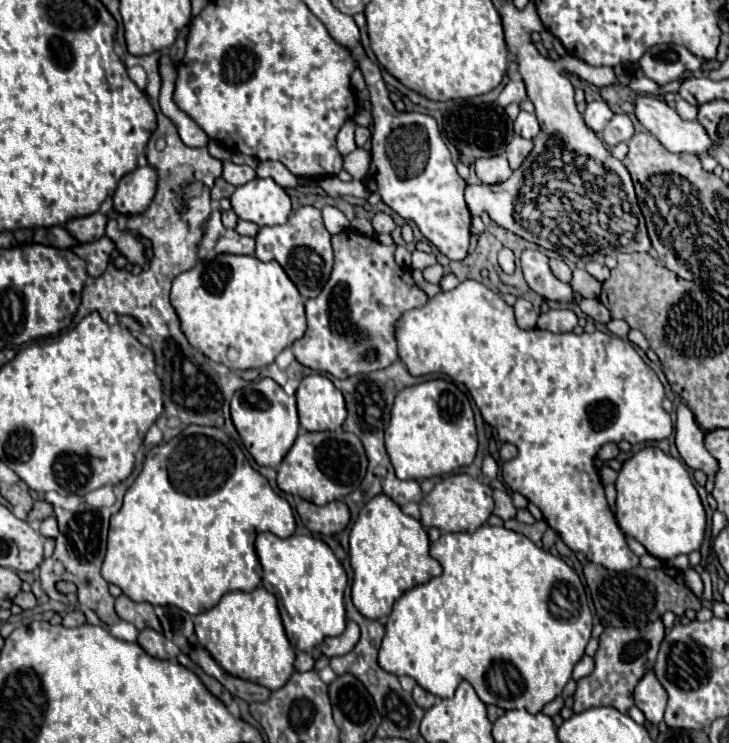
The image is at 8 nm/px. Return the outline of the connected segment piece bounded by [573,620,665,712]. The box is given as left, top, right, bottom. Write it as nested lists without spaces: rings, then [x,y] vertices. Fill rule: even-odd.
[[[661,620],[647,624],[643,630],[607,626],[599,638],[599,648],[593,656],[595,670],[577,682],[573,712],[585,712],[589,706],[613,706],[619,712],[627,712],[633,706],[633,688],[653,668],[663,636],[665,626]]]

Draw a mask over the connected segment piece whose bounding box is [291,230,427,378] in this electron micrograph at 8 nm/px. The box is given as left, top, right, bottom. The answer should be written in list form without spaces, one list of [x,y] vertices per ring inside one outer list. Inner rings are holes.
[[[343,230],[331,238],[333,250],[335,250],[335,266],[331,272],[331,278],[327,280],[325,288],[317,298],[305,300],[305,312],[307,312],[307,332],[301,340],[295,340],[291,350],[293,356],[307,368],[327,372],[335,378],[349,378],[353,374],[367,374],[375,370],[383,370],[391,366],[397,360],[397,342],[393,334],[393,324],[397,318],[411,310],[419,308],[427,302],[427,296],[423,290],[417,288],[417,284],[411,278],[409,268],[401,268],[395,264],[393,246],[383,246],[375,238],[367,238],[355,230]]]

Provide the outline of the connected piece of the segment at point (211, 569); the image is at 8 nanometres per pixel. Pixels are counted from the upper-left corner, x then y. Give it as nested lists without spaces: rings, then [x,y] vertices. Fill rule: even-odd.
[[[187,426],[181,434],[151,448],[145,456],[143,470],[125,492],[121,510],[111,516],[101,576],[119,586],[133,602],[177,606],[195,616],[211,610],[227,592],[251,592],[261,584],[263,570],[253,546],[259,532],[291,536],[295,532],[295,518],[289,502],[273,492],[267,478],[251,468],[239,444],[223,430]]]

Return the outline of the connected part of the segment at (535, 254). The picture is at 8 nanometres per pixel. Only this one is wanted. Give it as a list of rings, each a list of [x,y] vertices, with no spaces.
[[[523,250],[521,252],[521,270],[527,284],[545,300],[551,302],[569,302],[575,298],[575,292],[569,284],[557,280],[549,270],[549,258],[539,250]]]

